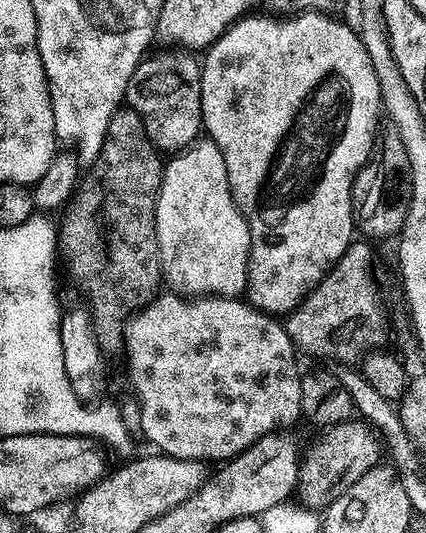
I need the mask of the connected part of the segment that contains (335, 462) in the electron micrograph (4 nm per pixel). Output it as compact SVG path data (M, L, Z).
M362 419L332 425L324 433L327 434L317 438L308 447L307 454L302 454L299 463L297 501L304 509L327 510L345 490L357 483L357 479L361 479L361 475L365 475L365 471L369 471L381 461L380 438L376 430Z

